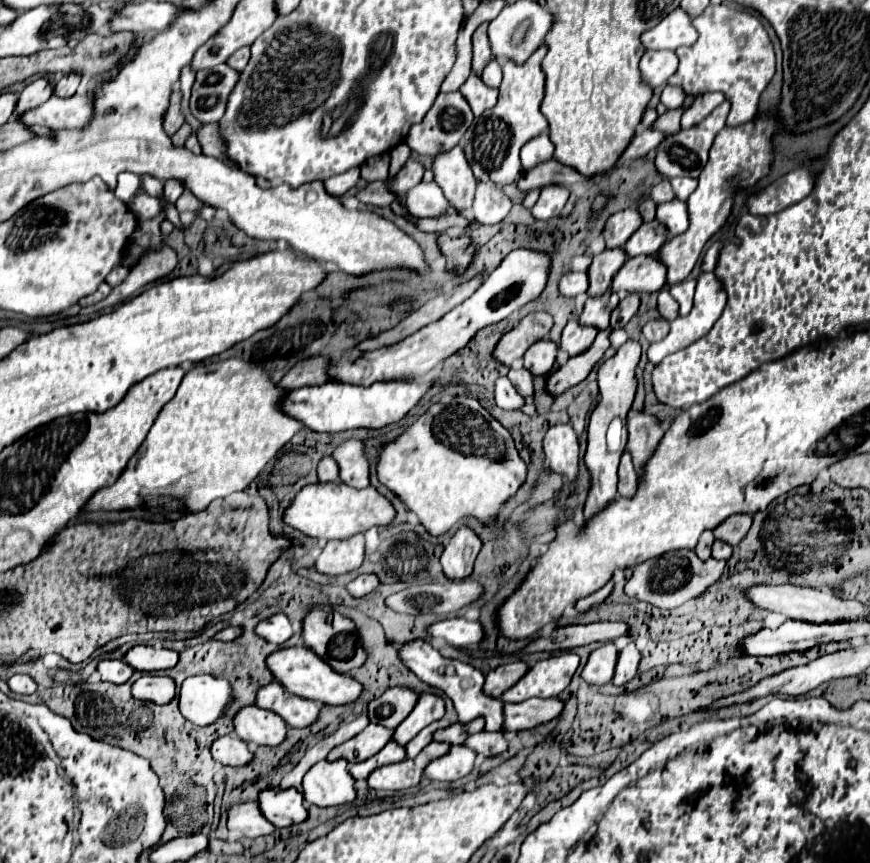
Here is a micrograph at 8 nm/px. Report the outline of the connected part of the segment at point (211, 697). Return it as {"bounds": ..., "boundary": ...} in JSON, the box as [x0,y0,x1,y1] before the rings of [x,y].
{"bounds":[179,675,231,727],"boundary":[[[211,675],[187,677],[179,693],[179,709],[183,717],[199,727],[211,725],[223,713],[229,701],[231,689],[227,681]]]}

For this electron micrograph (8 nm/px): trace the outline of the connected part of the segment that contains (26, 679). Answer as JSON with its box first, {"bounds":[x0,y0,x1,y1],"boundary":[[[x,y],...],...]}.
{"bounds":[7,675,37,695],"boundary":[[[13,675],[7,683],[9,683],[9,689],[17,695],[31,695],[37,689],[37,683],[29,675]]]}

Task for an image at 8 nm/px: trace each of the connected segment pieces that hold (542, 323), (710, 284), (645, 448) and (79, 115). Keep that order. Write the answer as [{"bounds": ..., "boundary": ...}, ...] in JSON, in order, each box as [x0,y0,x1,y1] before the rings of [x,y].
[{"bounds":[493,313,553,365],"boundary":[[[549,313],[527,315],[501,337],[497,347],[493,349],[493,357],[503,365],[511,365],[513,359],[521,359],[533,343],[545,339],[551,327],[553,327],[553,319]]]},{"bounds":[647,273,727,365],"boundary":[[[701,273],[699,281],[697,281],[691,313],[685,315],[685,317],[675,319],[675,321],[671,323],[669,335],[667,335],[663,341],[649,345],[649,349],[647,349],[649,361],[651,361],[653,365],[659,365],[659,361],[663,361],[663,357],[667,357],[667,355],[671,355],[671,353],[677,353],[677,351],[689,347],[691,343],[695,343],[697,339],[701,339],[701,337],[715,325],[715,321],[721,317],[723,307],[725,307],[725,301],[727,301],[727,295],[725,295],[723,285],[719,283],[719,279],[717,279],[715,275],[711,275],[711,273]]]},{"bounds":[627,413,663,473],"boundary":[[[639,413],[635,417],[631,417],[627,421],[627,429],[629,429],[629,441],[627,447],[631,451],[633,463],[635,463],[635,471],[639,473],[643,461],[647,461],[647,457],[651,457],[651,449],[655,449],[655,445],[659,443],[659,437],[663,437],[663,427],[657,415],[649,415],[649,413]]]},{"bounds":[21,95,95,129],"boundary":[[[73,95],[67,99],[51,97],[39,109],[31,109],[21,117],[27,125],[43,125],[49,129],[83,129],[95,119],[95,95]]]}]

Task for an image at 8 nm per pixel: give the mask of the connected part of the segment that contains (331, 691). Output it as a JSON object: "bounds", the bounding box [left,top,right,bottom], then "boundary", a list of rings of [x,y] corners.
{"bounds":[267,645,361,705],"boundary":[[[295,645],[287,649],[279,649],[267,657],[267,667],[273,673],[275,679],[293,695],[319,701],[319,703],[329,703],[329,705],[343,705],[351,703],[359,697],[361,693],[361,683],[355,681],[349,675],[335,673],[313,649],[307,649],[305,645]]]}

